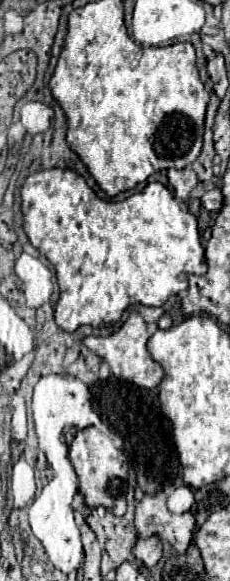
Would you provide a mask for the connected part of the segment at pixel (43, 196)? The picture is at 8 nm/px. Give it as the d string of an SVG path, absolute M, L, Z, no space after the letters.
M51 168L31 174L21 188L21 198L25 232L31 244L45 254L57 272L61 298L55 306L55 322L67 332L75 332L83 324L115 324L131 304L163 306L169 296L187 290L191 274L199 276L207 272L197 218L183 210L173 192L159 182L147 184L143 192L133 194L127 200L105 202L75 170Z

